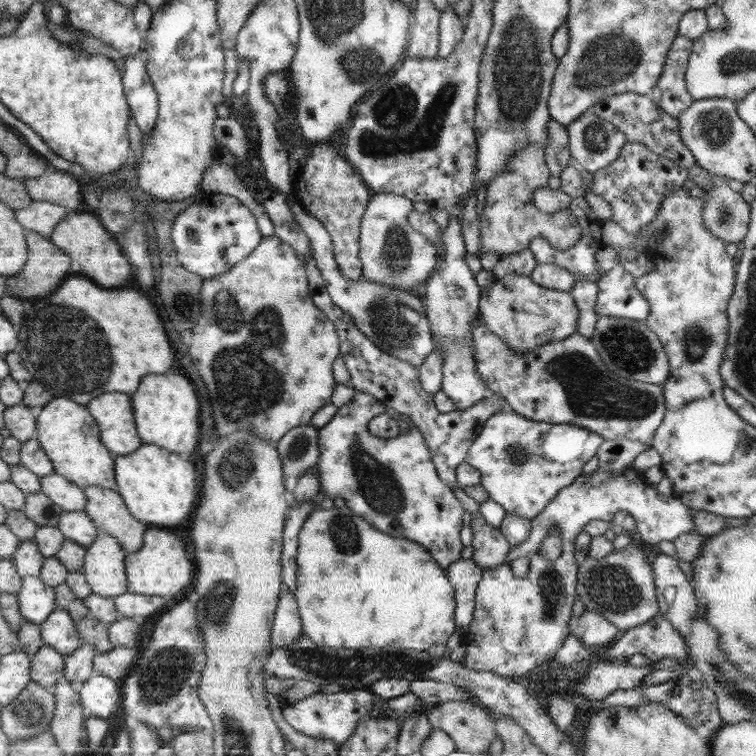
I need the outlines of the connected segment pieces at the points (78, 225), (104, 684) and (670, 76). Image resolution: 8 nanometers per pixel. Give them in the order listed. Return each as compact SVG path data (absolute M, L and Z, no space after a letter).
M76 211L68 212L48 237L58 248L61 248L72 260L80 264L80 275L92 279L96 284L106 288L124 287L124 284L135 275L135 271L123 255L119 240L109 233L99 218L93 213Z
M92 674L77 687L82 706L89 716L106 720L122 708L121 685L115 679Z
M688 37L674 39L667 54L664 70L650 92L653 102L674 118L684 112L695 100L686 88L685 72L694 42Z

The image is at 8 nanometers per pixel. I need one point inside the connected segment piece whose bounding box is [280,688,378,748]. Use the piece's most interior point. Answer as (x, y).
(334, 716)

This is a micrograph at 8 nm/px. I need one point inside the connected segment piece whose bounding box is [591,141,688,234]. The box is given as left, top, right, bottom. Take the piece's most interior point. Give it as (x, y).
(634, 185)

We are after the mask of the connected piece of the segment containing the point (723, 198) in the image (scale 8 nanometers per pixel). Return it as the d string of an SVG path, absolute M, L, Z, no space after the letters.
M711 176L713 188L704 193L704 226L725 243L738 244L747 235L750 205L743 196L730 188L730 179Z

